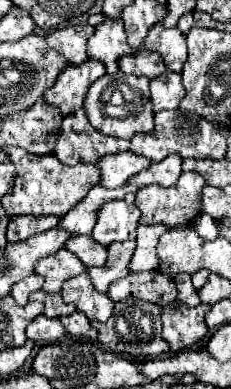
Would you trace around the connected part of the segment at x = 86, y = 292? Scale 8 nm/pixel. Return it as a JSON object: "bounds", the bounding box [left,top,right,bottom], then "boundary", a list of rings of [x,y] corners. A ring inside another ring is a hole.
{"bounds":[60,273,114,323],"boundary":[[[86,273],[64,281],[60,293],[66,303],[74,303],[76,309],[82,311],[90,321],[98,319],[100,323],[104,323],[112,315],[114,303],[108,299],[106,293],[98,293],[92,287],[90,277]]]}

